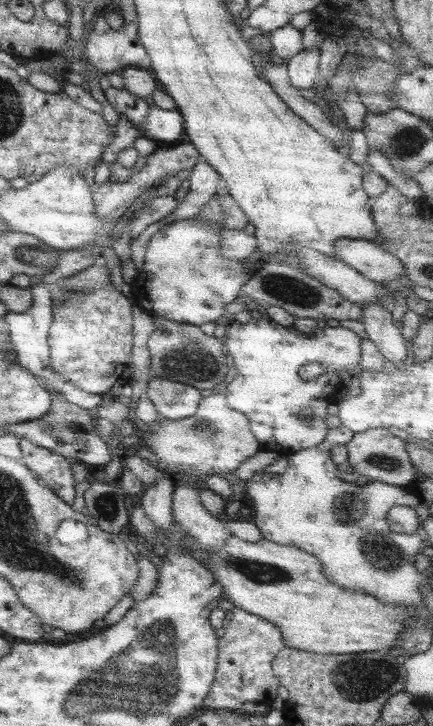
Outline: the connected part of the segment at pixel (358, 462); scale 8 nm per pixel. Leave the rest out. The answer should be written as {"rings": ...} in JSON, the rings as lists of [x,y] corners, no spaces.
{"rings":[[[369,428],[364,432],[354,433],[345,447],[347,460],[357,476],[366,476],[370,480],[405,488],[411,488],[414,485],[416,468],[409,459],[405,441],[392,435],[388,429]]]}

